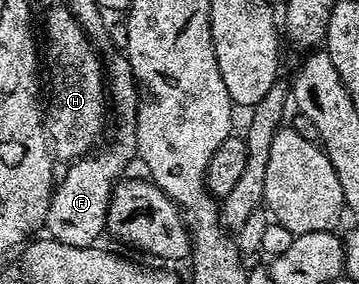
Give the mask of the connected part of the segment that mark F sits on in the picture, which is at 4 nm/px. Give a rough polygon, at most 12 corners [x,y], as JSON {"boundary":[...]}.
{"boundary":[[126,54],[106,56],[115,143],[70,162],[44,232],[94,246],[137,155],[141,87]]}

